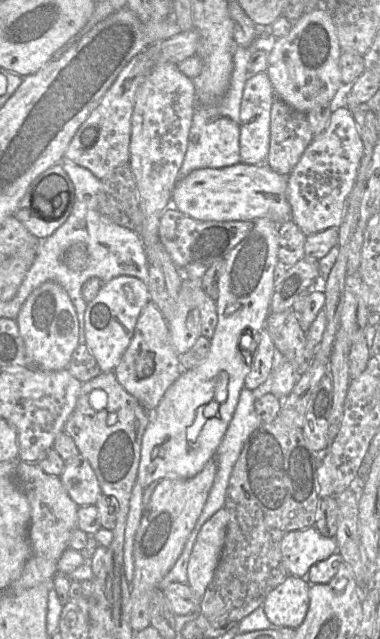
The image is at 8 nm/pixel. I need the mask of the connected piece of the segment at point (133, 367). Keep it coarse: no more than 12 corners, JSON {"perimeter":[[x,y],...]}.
{"perimeter":[[155,303],[113,372],[152,411],[184,371]]}

